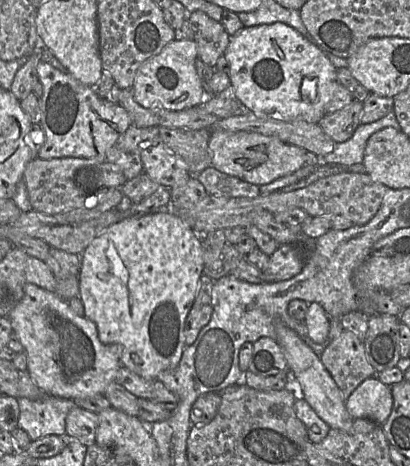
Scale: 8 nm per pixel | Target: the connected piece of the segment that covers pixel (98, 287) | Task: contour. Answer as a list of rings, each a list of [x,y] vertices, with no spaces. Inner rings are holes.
[[[162,210],[144,215],[130,215],[115,223],[97,235],[81,256],[79,272],[80,293],[85,317],[94,322],[98,329],[99,339],[104,344],[115,344],[120,348],[121,365],[147,380],[156,380],[166,370],[175,369],[186,348],[184,327],[185,321],[194,303],[204,269],[204,249],[201,237],[186,222],[173,213]]]

